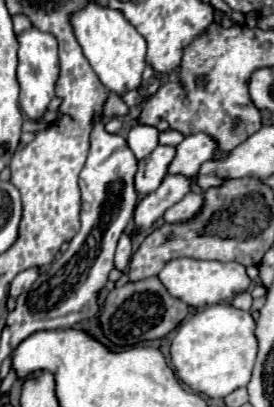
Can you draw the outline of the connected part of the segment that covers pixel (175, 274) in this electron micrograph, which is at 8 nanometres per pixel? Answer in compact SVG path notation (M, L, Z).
M174 259L158 275L172 297L182 299L190 307L208 307L222 301L232 301L234 295L250 287L250 277L240 263L220 263L220 261L198 261L198 259Z

